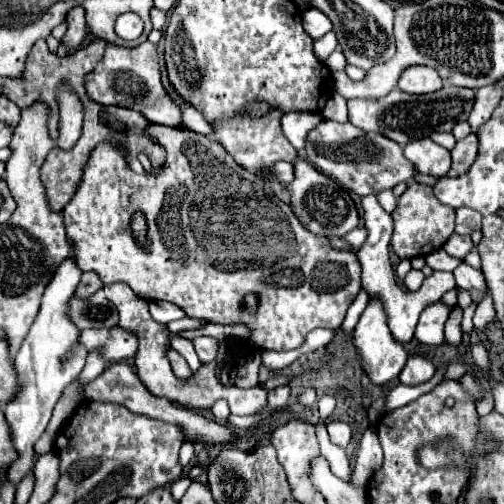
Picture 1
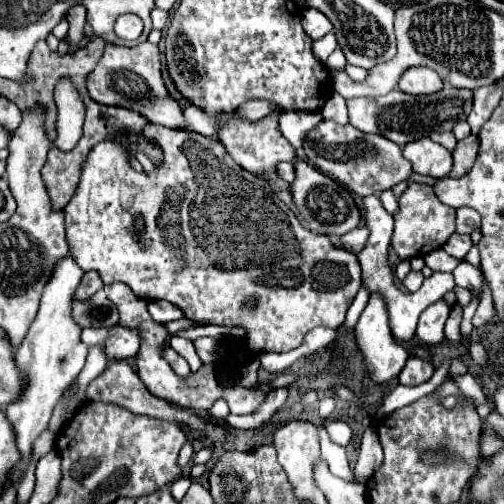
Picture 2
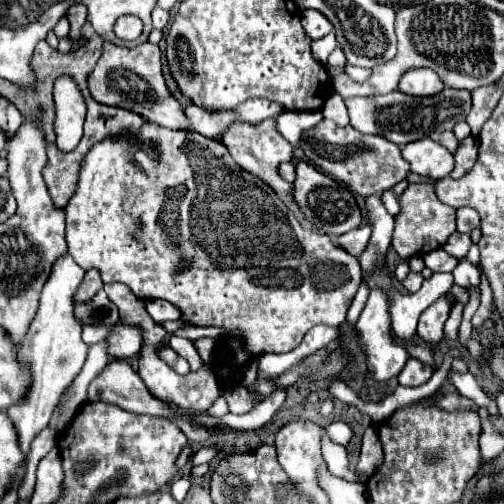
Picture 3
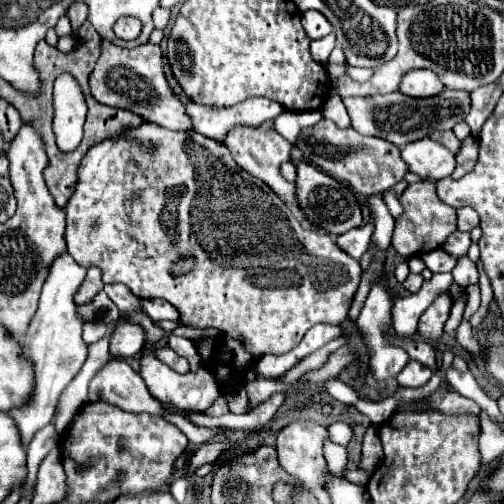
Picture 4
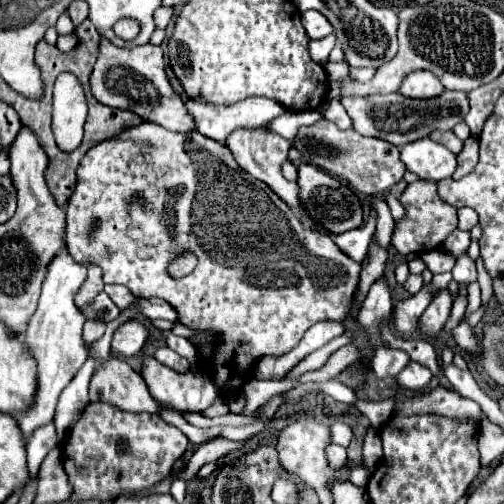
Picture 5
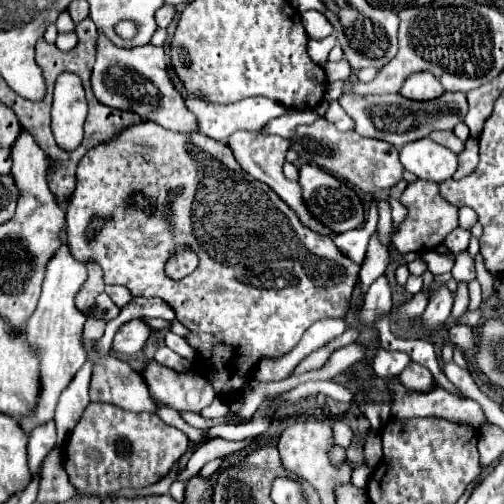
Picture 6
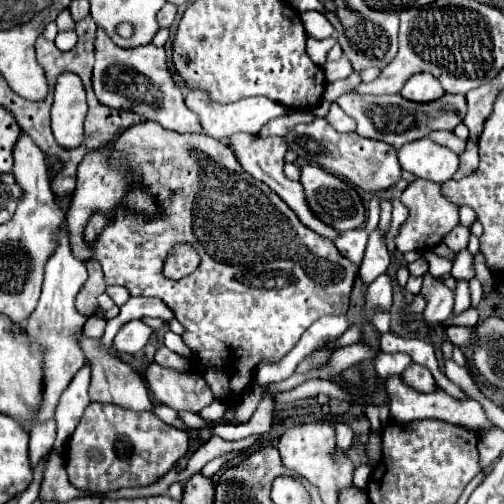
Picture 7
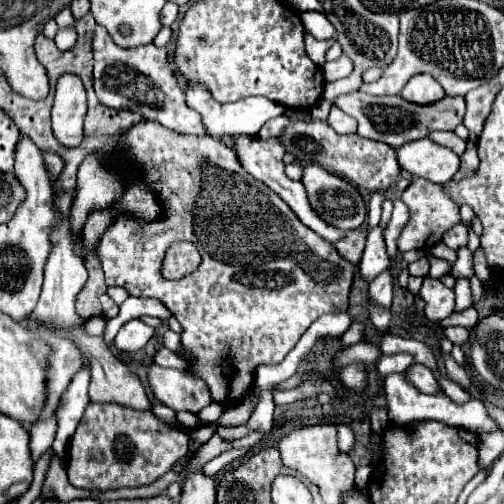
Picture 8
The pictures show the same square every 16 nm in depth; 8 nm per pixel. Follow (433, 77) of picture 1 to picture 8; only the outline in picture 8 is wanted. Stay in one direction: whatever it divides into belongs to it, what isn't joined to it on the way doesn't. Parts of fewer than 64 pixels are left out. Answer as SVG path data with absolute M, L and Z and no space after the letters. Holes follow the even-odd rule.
M416 74L408 80L408 84L402 88L402 98L416 104L430 104L440 100L446 92L440 86L438 80L432 80L430 74Z

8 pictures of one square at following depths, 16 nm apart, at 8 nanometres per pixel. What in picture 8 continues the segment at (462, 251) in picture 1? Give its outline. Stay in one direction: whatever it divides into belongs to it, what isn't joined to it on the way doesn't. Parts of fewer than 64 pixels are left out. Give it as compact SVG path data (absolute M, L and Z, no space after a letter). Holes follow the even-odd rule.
M458 224L456 228L452 228L450 232L446 232L444 234L444 240L442 240L448 248L452 248L452 250L460 250L460 248L464 248L466 244L468 244L468 228L466 226L462 226L462 224Z

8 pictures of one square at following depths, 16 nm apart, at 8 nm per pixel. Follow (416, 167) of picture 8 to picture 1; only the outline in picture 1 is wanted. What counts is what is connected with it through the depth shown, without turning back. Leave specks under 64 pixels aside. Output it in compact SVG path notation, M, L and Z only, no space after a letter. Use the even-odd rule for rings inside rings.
M430 138L408 142L404 146L404 156L416 164L420 174L432 174L442 178L450 170L450 152Z

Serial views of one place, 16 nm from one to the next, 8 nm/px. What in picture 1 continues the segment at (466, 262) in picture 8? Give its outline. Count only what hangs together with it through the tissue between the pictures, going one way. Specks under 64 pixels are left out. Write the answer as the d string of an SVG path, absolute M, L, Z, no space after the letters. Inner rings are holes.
M460 264L456 270L454 270L454 278L456 278L456 286L460 288L466 288L474 300L474 304L480 304L484 294L486 294L486 282L484 282L484 274L480 270L474 270L470 268L468 264Z

